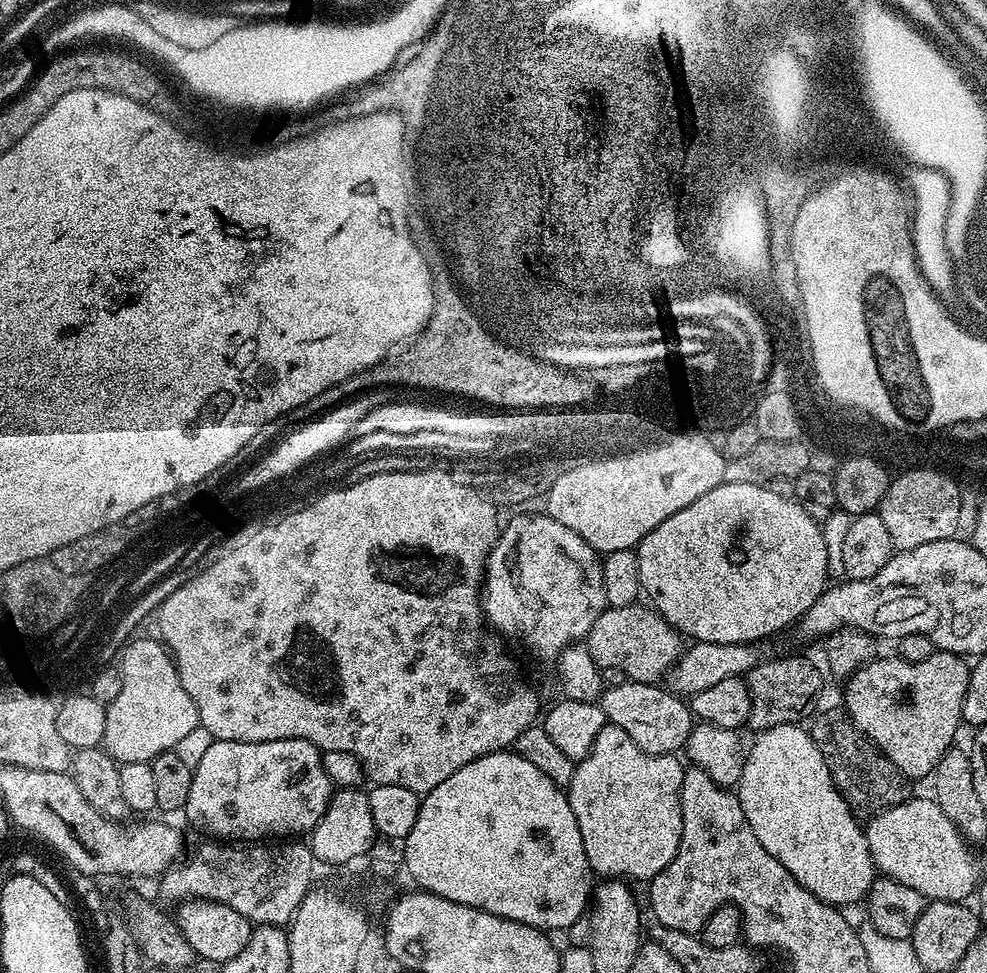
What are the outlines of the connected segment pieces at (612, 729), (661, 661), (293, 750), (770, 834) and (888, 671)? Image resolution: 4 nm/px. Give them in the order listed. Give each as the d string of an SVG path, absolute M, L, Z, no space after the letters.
M605 723L588 751L588 757L575 765L571 782L566 785L568 805L582 834L582 846L589 869L600 878L623 878L625 881L651 881L674 858L682 830L680 782L683 769L675 755L651 756L632 741L618 726Z
M637 602L621 608L605 607L604 613L594 622L586 637L586 649L600 670L617 668L625 672L629 681L651 684L659 681L668 669L680 659L681 633L651 607L643 608Z
M216 740L206 750L202 762L192 773L192 785L189 790L189 798L186 805L186 813L196 824L201 824L212 836L225 836L228 840L256 840L259 836L284 836L287 832L311 833L316 823L322 818L324 811L328 809L328 801L332 798L334 785L327 772L323 769L321 749L315 748L305 740L263 740L257 744L248 744L245 740Z
M779 724L777 728L770 728L766 732L761 732L755 738L752 749L747 749L744 756L744 769L740 775L740 783L738 785L738 795L740 797L740 805L746 814L746 818L750 822L750 826L754 830L754 834L758 838L758 842L762 842L762 846L774 858L778 858L778 862L782 862L782 866L786 866L786 870L794 877L801 886L808 892L812 892L819 900L833 906L841 906L840 904L852 904L863 901L868 894L868 887L872 885L874 879L874 861L872 855L868 852L868 844L865 833L856 825L857 817L854 815L853 809L848 807L848 803L837 792L835 786L832 785L832 778L828 775L828 765L826 763L825 753L820 752L820 748L803 732L803 727L795 724Z
M933 651L926 662L908 664L899 658L892 660L873 659L867 668L861 668L847 681L848 693L844 700L848 703L847 715L853 724L887 756L897 773L908 776L931 777L936 764L945 752L953 747L952 739L962 728L964 699L968 693L969 665L964 665L965 657L954 652Z

